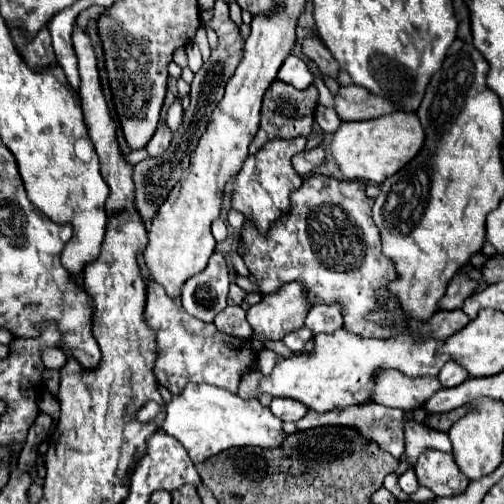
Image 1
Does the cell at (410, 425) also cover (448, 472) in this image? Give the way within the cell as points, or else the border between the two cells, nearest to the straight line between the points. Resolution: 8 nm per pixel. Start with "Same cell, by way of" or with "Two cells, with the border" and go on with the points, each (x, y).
Two cells, with the border (412, 466), (416, 463), (419, 455), (427, 449), (436, 449), (437, 451), (452, 454)

